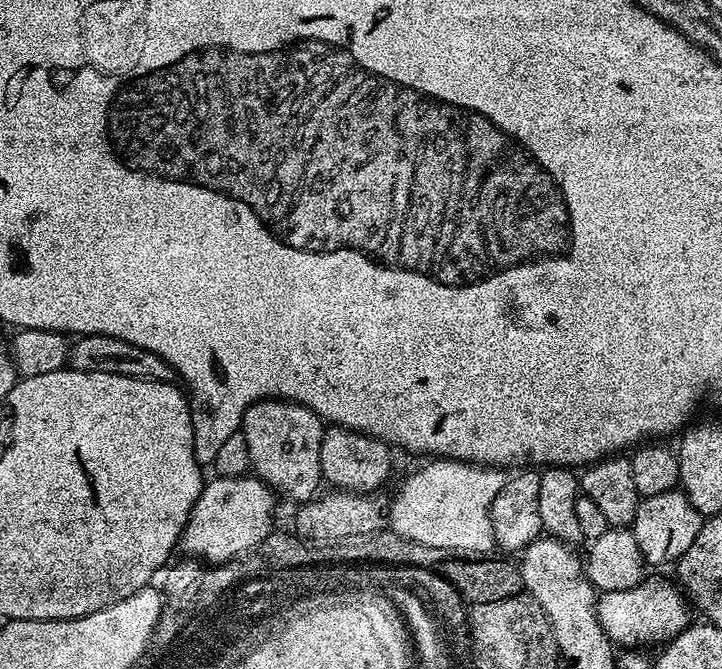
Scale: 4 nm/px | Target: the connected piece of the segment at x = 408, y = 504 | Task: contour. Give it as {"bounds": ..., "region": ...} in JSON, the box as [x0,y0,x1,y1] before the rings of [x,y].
{"bounds":[386,458,506,554],"region":[[[432,458],[396,492],[386,512],[386,524],[409,545],[441,548],[444,554],[488,554],[496,539],[490,522],[494,498],[506,479],[499,467],[470,464],[466,460]]]}

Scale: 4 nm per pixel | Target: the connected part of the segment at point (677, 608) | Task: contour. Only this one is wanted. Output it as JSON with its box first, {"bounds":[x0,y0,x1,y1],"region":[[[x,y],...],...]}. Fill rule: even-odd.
{"bounds":[596,590,690,650],"region":[[[618,590],[618,593],[620,596],[610,596],[607,592],[600,592],[596,601],[596,617],[613,645],[623,646],[628,650],[635,649],[637,646],[644,646],[640,644],[660,646],[673,640],[679,632],[689,627],[688,612],[690,613],[690,608],[683,595],[678,600],[652,600],[652,596],[628,596],[628,590]]]}

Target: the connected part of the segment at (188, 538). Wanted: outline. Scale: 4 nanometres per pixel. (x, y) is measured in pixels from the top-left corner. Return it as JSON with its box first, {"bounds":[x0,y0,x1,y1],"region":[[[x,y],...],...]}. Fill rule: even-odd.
{"bounds":[182,474,278,565],"region":[[[255,474],[243,476],[216,476],[205,483],[200,492],[198,502],[194,502],[194,510],[190,510],[188,524],[184,528],[182,537],[182,548],[192,558],[203,558],[209,565],[227,565],[229,561],[235,560],[245,554],[252,552],[273,531],[272,511],[278,503],[277,497],[271,488],[267,487],[263,480]]]}

